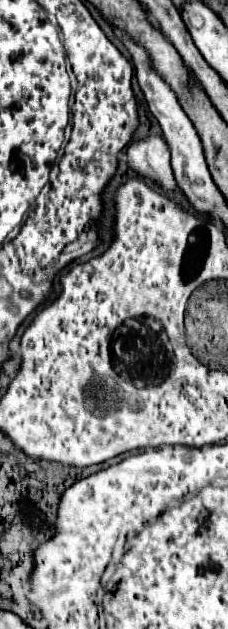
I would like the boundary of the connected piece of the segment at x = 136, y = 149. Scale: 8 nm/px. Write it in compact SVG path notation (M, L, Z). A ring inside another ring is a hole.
M160 132L134 140L128 146L126 156L130 168L134 168L138 174L152 178L162 188L176 190L176 180L170 168L170 146Z

